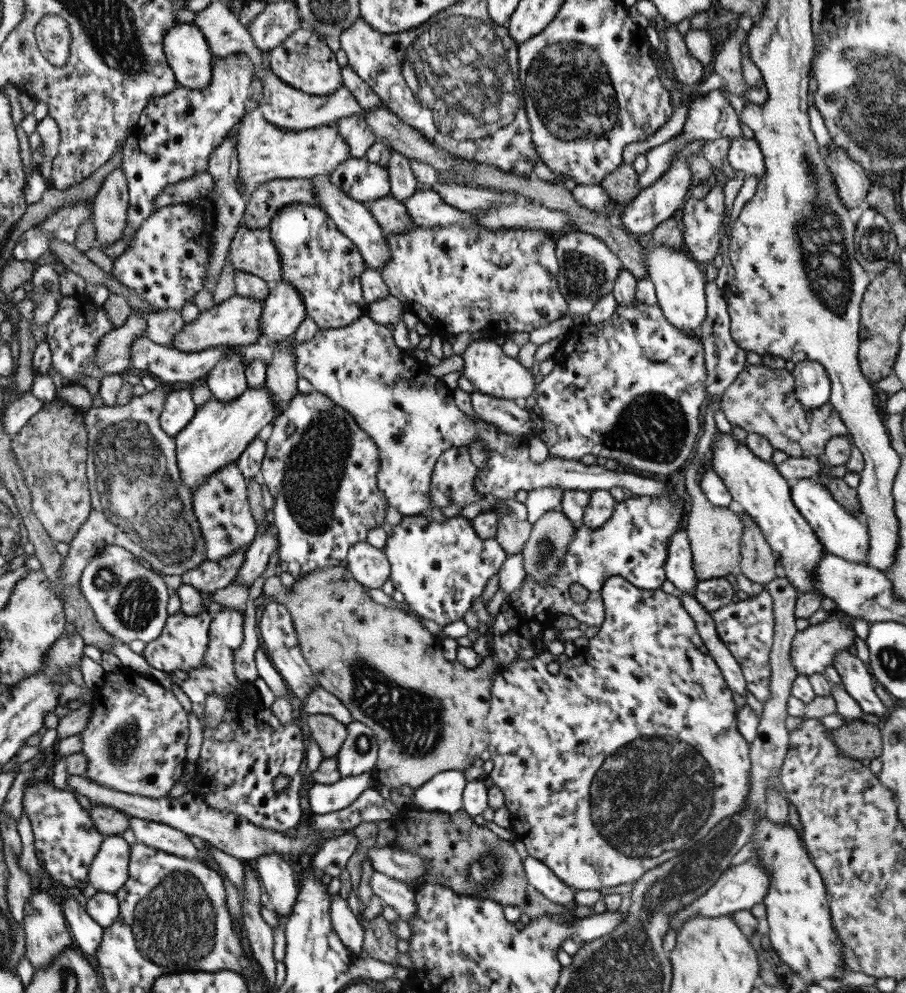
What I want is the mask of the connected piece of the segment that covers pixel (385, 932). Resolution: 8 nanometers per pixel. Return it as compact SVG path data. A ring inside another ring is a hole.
M384 915L373 918L365 927L362 953L371 959L390 964L396 962L400 952L396 946L396 935L392 933Z

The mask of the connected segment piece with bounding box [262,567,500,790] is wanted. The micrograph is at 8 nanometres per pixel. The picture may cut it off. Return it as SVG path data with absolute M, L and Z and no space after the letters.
M329 567L308 574L304 578L300 578L300 580L296 580L291 592L287 592L285 587L282 586L280 576L277 574L264 580L262 591L266 598L286 606L289 610L292 622L294 622L294 630L298 637L300 652L304 656L306 663L310 666L312 673L316 676L318 685L322 686L330 694L334 694L340 702L344 703L344 706L352 713L353 720L362 722L362 724L369 726L376 733L378 754L376 766L374 766L373 771L378 784L390 788L394 787L397 790L400 786L406 785L416 790L439 772L445 770L465 771L488 748L489 734L486 728L486 717L490 710L492 676L496 675L500 669L497 656L494 653L484 657L483 662L473 670L465 668L460 662L446 660L442 655L441 639L430 633L422 625L422 622L418 619L418 615L411 614L406 608L386 608L382 604L376 604L368 596L367 589L354 579L346 567Z

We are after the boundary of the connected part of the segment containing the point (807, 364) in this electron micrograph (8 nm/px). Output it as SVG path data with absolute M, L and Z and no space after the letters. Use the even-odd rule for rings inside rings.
M802 361L795 364L795 394L806 410L816 410L831 397L831 380L820 362Z

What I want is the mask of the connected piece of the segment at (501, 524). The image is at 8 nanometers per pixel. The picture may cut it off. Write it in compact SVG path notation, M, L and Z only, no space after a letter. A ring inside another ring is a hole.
M496 501L492 511L498 512L498 527L495 540L504 548L506 555L518 555L531 536L533 525L528 520L519 520L515 514L508 513L508 505Z

